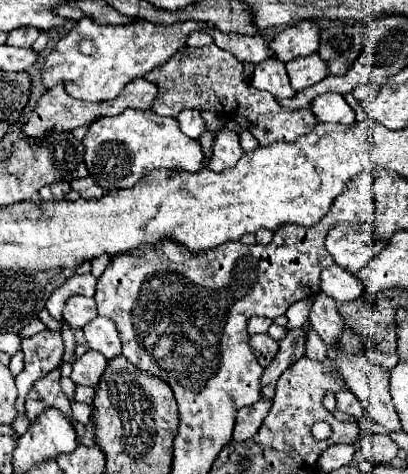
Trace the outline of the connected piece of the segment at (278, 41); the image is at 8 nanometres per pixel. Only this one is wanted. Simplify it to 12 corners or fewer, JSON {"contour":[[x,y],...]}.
{"contour":[[299,21],[269,49],[283,63],[319,49],[319,27]]}

